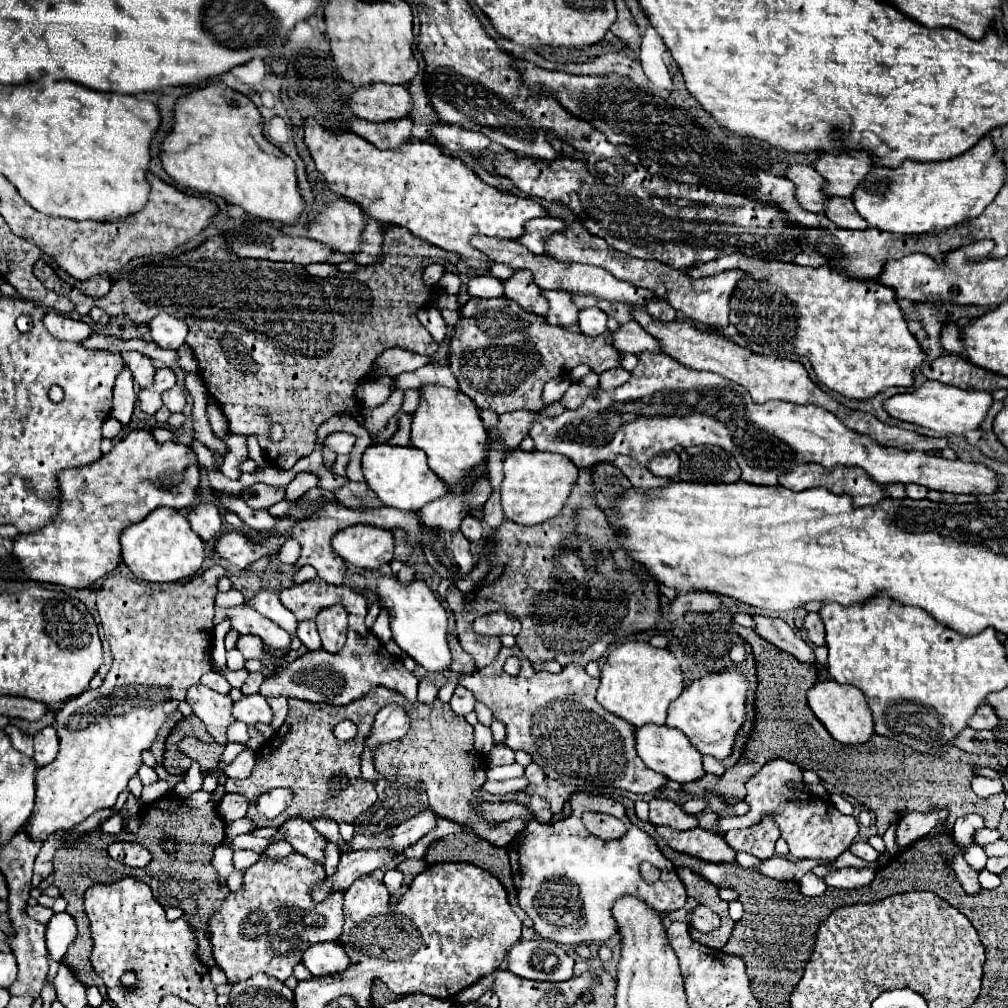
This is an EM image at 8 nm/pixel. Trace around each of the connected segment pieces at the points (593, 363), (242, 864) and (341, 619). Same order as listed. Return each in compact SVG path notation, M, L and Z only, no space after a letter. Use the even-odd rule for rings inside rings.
M470 298L460 308L460 320L454 326L452 338L448 342L450 370L458 380L458 390L470 396L470 400L478 406L478 410L492 410L496 414L514 410L540 412L546 408L546 404L542 402L542 388L548 380L568 374L578 364L586 364L598 374L620 366L620 352L608 342L608 338L610 332L604 332L604 336L588 338L584 334L568 332L560 326L550 326L544 316L528 314L520 310L516 302L508 302L506 298L488 298L488 300Z
M236 850L234 852L234 868L236 870L248 870L248 866L252 866L252 862L256 862L256 858L260 858L260 854L252 852L252 850Z
M332 606L328 610L322 610L316 616L316 624L324 650L336 652L344 646L346 630L348 630L348 614L342 606Z

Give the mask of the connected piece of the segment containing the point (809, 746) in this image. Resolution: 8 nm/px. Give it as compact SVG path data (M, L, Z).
M736 626L738 634L752 646L754 650L754 656L756 656L756 670L758 670L758 690L756 690L756 712L758 712L758 718L756 718L756 728L752 732L752 738L744 750L744 756L740 758L740 762L736 766L732 766L730 770L726 770L726 774L722 778L716 778L716 776L708 776L704 774L698 782L690 782L690 784L684 784L684 790L694 794L694 796L710 796L706 792L706 788L714 788L718 794L722 796L734 796L734 798L744 798L746 796L746 788L742 788L766 762L770 760L776 760L776 758L784 758L796 766L800 766L802 770L812 770L818 774L820 780L836 786L838 792L842 794L848 794L852 798L856 798L858 802L866 804L870 808L870 812L874 814L874 822L876 822L876 828L878 828L878 834L882 836L888 828L888 824L896 818L896 816L902 816L900 810L904 808L906 814L908 812L928 812L928 810L934 810L934 808L948 808L950 810L950 818L948 818L948 824L946 826L940 826L938 830L930 832L928 836L944 836L944 834L950 834L952 832L952 826L956 822L958 816L966 816L966 814L980 814L986 822L986 828L998 828L1000 824L1000 816L1004 812L1004 798L1006 794L1000 792L996 796L990 796L990 798L978 798L972 788L970 788L970 780L974 778L974 768L976 766L986 766L986 768L992 768L996 770L998 768L998 760L996 758L990 758L990 756L978 756L978 754L970 754L970 752L964 752L956 746L942 746L942 752L940 754L922 754L922 752L916 752L896 740L888 740L884 736L872 736L866 744L860 744L858 750L844 750L846 746L836 742L828 730L822 726L822 722L812 714L808 702L806 702L806 692L810 690L810 686L818 680L816 678L816 666L804 666L802 662L796 662L796 658L792 658L790 654L786 654L784 650L776 648L774 644L768 644L764 642L754 630L750 628L742 628L742 626Z

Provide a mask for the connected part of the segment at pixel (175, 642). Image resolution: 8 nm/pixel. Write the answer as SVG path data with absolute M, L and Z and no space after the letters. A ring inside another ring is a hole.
M214 566L184 584L148 584L114 574L98 588L96 608L114 662L102 688L86 690L84 694L66 700L56 712L54 720L60 738L58 756L56 762L36 770L36 806L22 826L32 840L44 842L50 834L76 826L96 810L112 808L118 794L128 786L128 780L138 774L138 768L142 766L140 754L152 746L160 724L178 710L180 700L186 700L188 686L198 684L200 676L210 672L212 580L218 580L224 574L224 568Z

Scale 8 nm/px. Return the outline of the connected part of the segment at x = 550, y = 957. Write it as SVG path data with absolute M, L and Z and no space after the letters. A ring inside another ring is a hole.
M552 940L518 942L506 956L506 968L528 980L564 982L574 976L574 960Z

